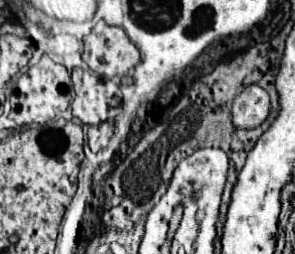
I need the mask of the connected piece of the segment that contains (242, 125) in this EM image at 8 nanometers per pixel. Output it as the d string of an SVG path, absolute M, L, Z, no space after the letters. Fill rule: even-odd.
M248 85L232 105L232 121L238 129L254 129L270 115L270 97L260 85Z

